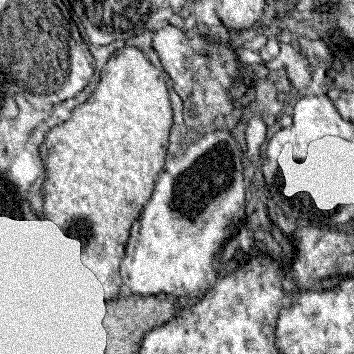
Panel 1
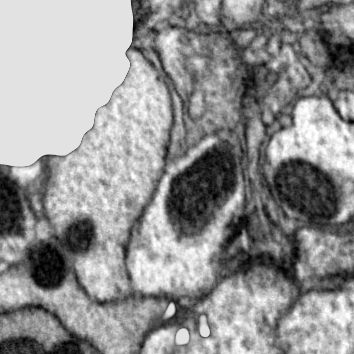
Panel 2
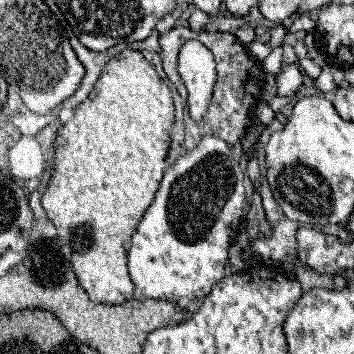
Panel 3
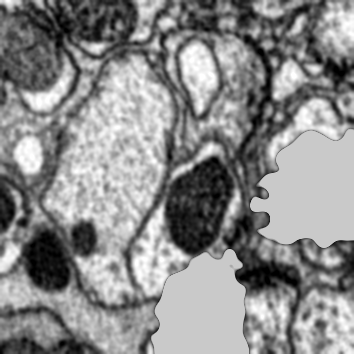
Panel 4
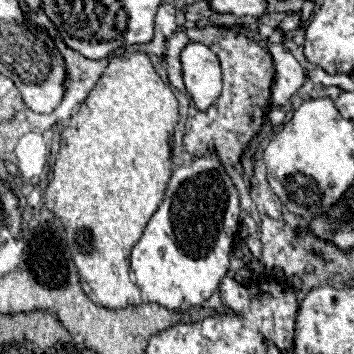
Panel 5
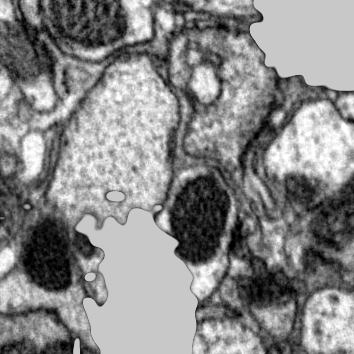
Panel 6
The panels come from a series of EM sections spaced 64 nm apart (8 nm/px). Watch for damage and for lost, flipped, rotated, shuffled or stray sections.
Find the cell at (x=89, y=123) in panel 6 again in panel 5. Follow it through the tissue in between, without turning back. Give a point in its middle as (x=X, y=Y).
(x=114, y=162)

